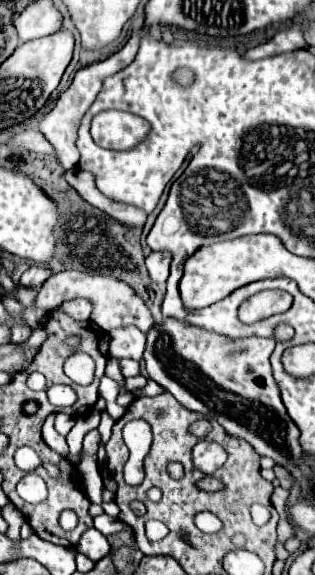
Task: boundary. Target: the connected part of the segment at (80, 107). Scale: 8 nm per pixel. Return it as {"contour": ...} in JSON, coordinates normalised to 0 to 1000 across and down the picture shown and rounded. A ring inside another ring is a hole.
{"contour":[[[419,61],[419,64],[406,68],[406,75],[400,75],[375,92],[349,96],[343,103],[330,103],[330,106],[317,106],[317,110],[292,110],[292,113],[254,120],[254,123],[241,127],[229,148],[222,148],[222,151],[190,165],[190,172],[178,176],[171,190],[165,190],[159,197],[146,197],[140,207],[127,210],[121,228],[152,242],[152,249],[165,249],[165,256],[178,259],[184,280],[190,280],[190,287],[197,287],[203,294],[229,294],[229,290],[248,283],[248,277],[254,277],[248,259],[241,259],[241,252],[235,252],[235,249],[241,249],[241,228],[248,228],[248,221],[254,221],[254,207],[267,203],[267,197],[279,193],[279,186],[292,183],[292,176],[298,176],[305,165],[311,165],[311,158],[317,158],[317,151],[324,151],[324,137],[343,134],[343,130],[362,130],[368,123],[381,123],[381,120],[394,120],[400,113],[413,113],[413,110],[425,106],[425,99],[432,99],[438,75],[444,75],[444,71],[438,71],[438,61]]]}

